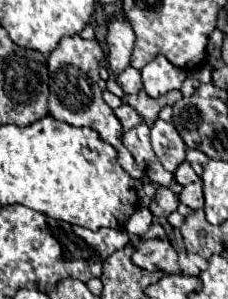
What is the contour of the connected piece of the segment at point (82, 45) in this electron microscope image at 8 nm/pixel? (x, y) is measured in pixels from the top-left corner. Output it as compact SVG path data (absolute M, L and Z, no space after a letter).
M80 35L74 37L64 37L58 47L50 53L48 57L48 71L50 71L50 99L48 99L48 111L54 119L66 121L74 127L92 127L100 133L104 141L116 147L118 151L118 161L122 169L134 177L134 179L144 179L144 171L136 165L134 157L122 143L122 125L116 119L114 111L104 103L102 91L98 87L98 59L102 57L102 49L98 47L96 41L84 41Z

